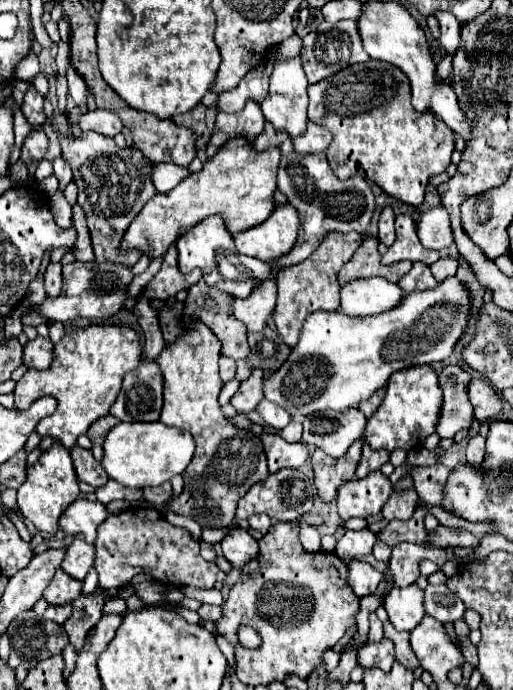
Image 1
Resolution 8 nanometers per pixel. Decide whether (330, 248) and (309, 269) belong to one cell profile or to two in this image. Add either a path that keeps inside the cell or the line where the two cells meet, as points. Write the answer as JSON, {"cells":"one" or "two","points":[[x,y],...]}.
{"cells":"one","points":[[318,259]]}

